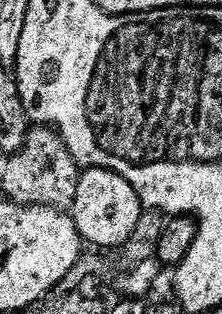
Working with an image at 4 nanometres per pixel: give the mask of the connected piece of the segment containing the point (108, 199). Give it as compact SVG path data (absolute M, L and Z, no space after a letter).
M88 168L82 173L77 182L77 198L71 203L69 215L75 219L79 236L88 245L96 244L96 249L122 249L130 234L137 227L137 220L145 211L139 201L137 190L129 186L121 174L110 172L104 168Z

